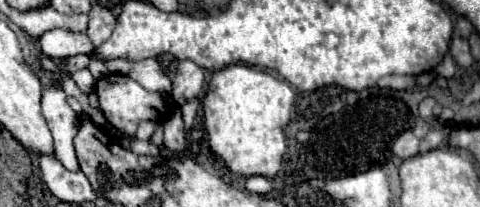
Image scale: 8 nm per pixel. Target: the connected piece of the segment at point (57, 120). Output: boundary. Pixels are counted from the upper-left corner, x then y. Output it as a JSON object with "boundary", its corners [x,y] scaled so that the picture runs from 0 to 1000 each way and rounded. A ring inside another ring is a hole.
{"boundary":[[[108,406],[88,444],[88,560],[100,589],[100,618],[113,667],[113,754],[146,831],[163,831],[150,667],[158,657],[167,560],[142,512],[133,435],[113,425]]]}

